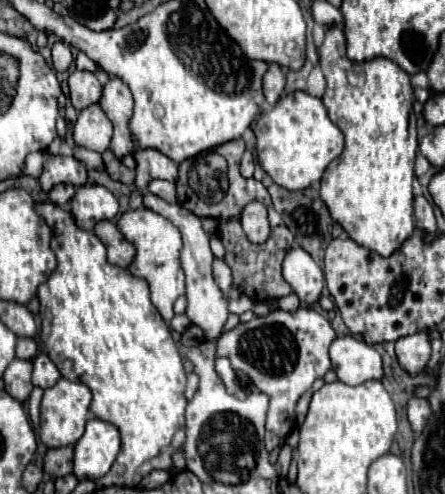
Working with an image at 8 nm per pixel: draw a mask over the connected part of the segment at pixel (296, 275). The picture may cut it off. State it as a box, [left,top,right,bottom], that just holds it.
[283,246,323,304]

